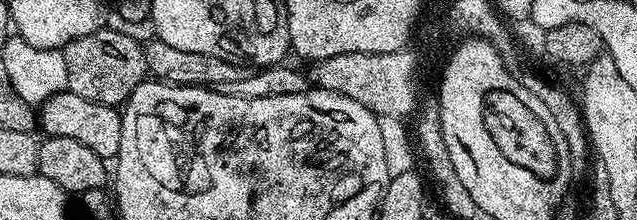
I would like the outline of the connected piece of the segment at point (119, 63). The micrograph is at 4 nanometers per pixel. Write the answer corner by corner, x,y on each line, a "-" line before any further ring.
103,26
84,38
76,38
61,49
64,54
66,86
72,94
115,106
125,105
136,86
147,79
146,54
141,43
137,44
126,32

